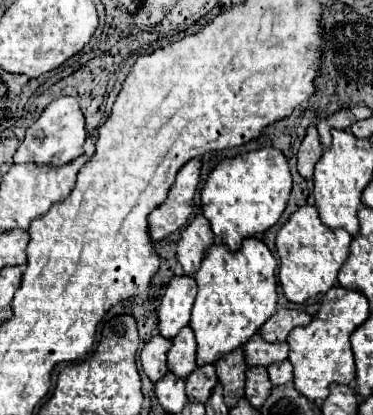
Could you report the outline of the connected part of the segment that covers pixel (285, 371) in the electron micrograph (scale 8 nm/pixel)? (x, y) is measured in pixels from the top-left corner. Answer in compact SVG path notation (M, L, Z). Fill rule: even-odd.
M282 361L282 363L274 363L268 367L268 375L274 387L278 385L286 385L292 381L292 365L290 361Z

